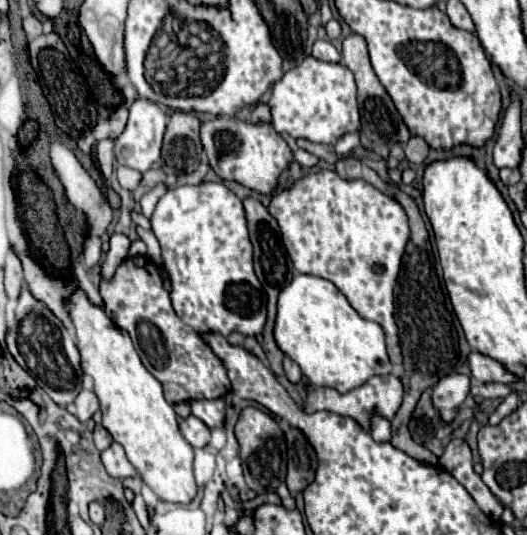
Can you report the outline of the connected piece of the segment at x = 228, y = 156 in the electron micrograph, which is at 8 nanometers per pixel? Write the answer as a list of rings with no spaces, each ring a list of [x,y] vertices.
[[[218,117],[218,119],[202,123],[202,131],[218,131],[214,135],[214,147],[216,147],[216,155],[224,157],[214,167],[214,171],[218,173],[218,177],[224,179],[224,181],[236,181],[242,187],[246,187],[246,189],[250,189],[250,191],[254,191],[258,195],[272,195],[274,189],[278,187],[278,177],[284,171],[288,171],[290,165],[292,165],[292,161],[294,161],[292,149],[274,131],[274,127],[272,127],[270,121],[246,123],[246,121],[240,121],[236,117]]]

